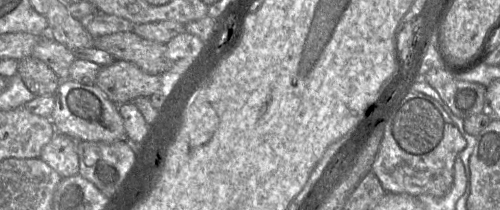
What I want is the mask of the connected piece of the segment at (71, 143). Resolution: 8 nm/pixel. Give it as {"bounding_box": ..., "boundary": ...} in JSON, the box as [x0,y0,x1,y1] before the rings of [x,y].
{"bounding_box":[39,131,79,178],"boundary":[[[57,131],[43,147],[39,158],[46,162],[62,178],[74,176],[79,172],[76,141]]]}

